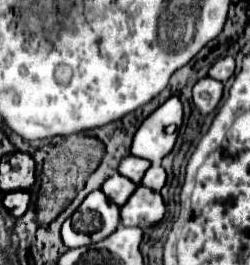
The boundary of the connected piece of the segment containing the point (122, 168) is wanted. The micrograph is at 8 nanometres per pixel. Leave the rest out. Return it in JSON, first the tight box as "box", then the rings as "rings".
{"box":[119,156,151,184],"rings":[[[127,156],[127,158],[123,158],[121,164],[119,164],[119,174],[127,176],[127,178],[133,180],[135,184],[139,184],[141,178],[143,178],[143,174],[145,174],[145,170],[147,170],[149,166],[151,166],[149,160],[141,160],[141,158],[137,158],[137,156]]]}

